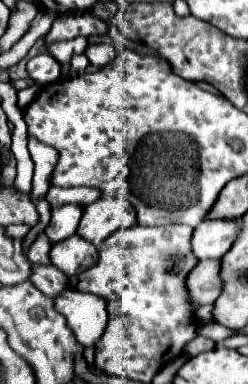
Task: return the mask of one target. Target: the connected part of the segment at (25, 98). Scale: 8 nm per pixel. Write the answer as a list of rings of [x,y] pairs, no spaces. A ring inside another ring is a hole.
[[[31,86],[30,88],[26,88],[20,91],[17,91],[17,105],[23,109],[28,106],[37,96],[37,87]]]

